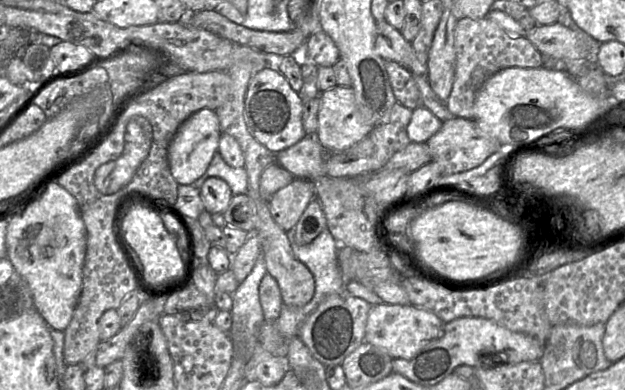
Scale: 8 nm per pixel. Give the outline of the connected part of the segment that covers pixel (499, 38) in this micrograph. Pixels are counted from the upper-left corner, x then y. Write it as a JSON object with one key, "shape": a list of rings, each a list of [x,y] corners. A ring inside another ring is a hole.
{"shape":[[[460,18],[455,28],[456,67],[451,93],[445,102],[455,116],[474,118],[476,96],[483,84],[494,74],[509,67],[539,68],[543,56],[524,36],[512,36],[500,25],[488,18]]]}

